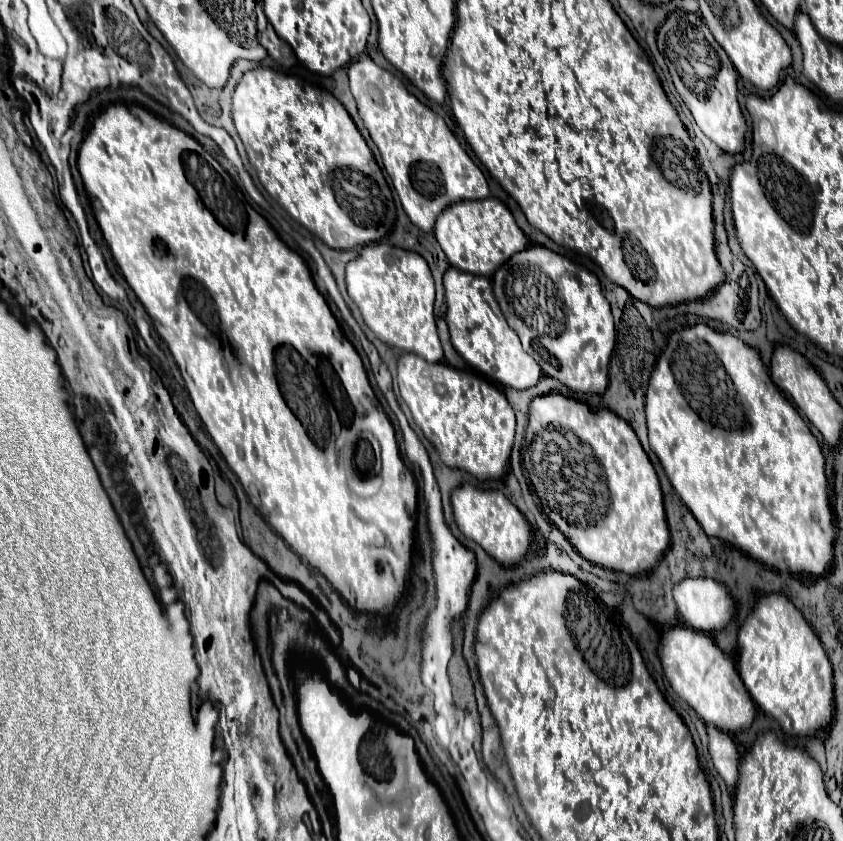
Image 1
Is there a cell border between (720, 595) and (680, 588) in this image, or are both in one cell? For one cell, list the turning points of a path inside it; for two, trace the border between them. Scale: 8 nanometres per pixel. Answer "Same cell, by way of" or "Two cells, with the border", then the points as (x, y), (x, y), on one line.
Same cell, by way of (719, 594)

